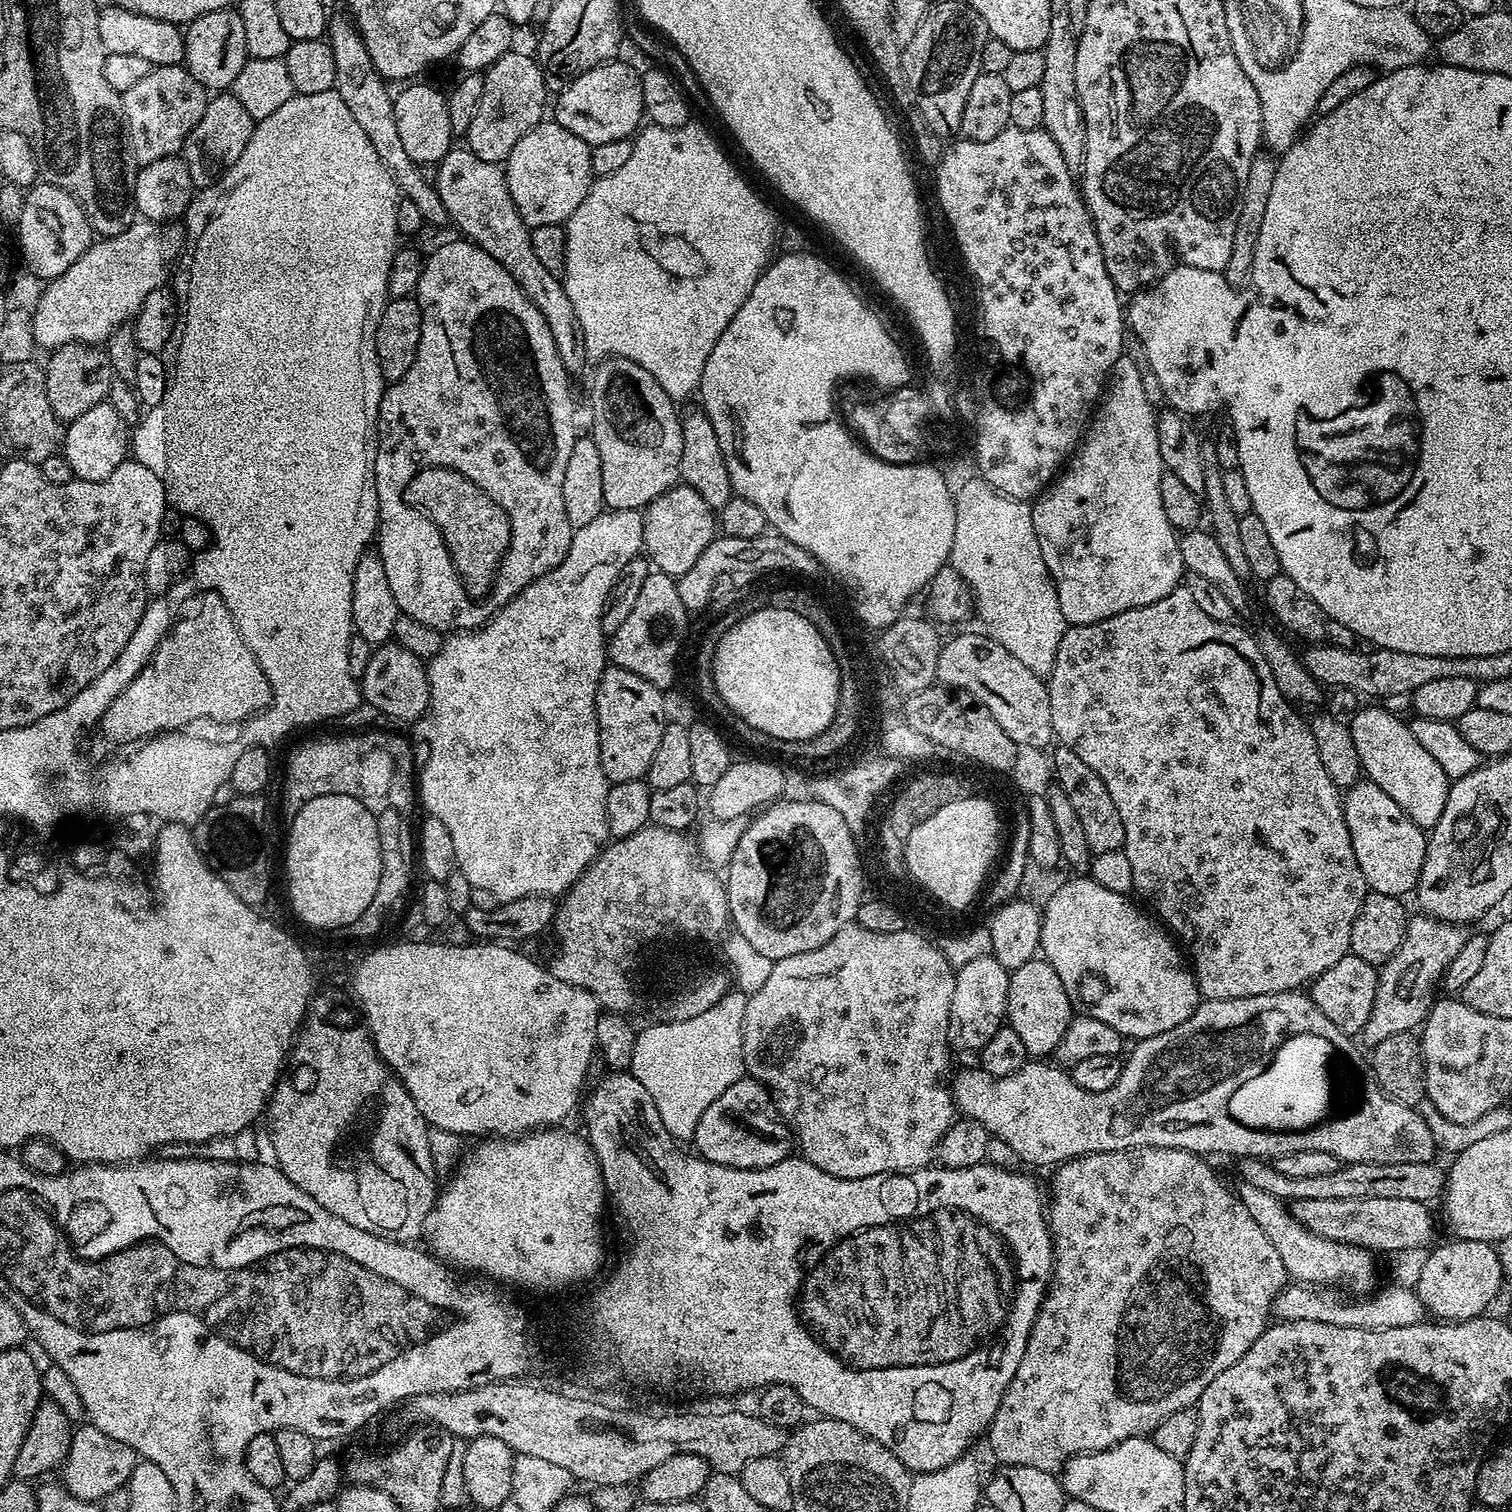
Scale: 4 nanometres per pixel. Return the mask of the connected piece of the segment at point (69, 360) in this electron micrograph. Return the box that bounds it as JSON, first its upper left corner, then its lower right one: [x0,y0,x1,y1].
[44,344,113,422]

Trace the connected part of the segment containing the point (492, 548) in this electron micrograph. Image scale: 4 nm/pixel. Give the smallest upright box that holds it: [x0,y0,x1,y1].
[403,467,510,598]

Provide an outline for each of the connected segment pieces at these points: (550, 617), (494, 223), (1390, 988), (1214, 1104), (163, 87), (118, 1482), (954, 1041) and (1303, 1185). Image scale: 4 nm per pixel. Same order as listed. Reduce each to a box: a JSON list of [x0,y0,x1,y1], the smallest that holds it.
[[418,509,644,902],[435,146,590,374],[1362,914,1469,1045],[950,991,1296,1166],[122,64,210,165],[62,1422,138,1502],[947,954,1011,1052],[1239,1156,1446,1205]]

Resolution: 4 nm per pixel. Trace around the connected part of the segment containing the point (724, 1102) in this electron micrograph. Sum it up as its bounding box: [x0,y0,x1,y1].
[694,1078,794,1168]

